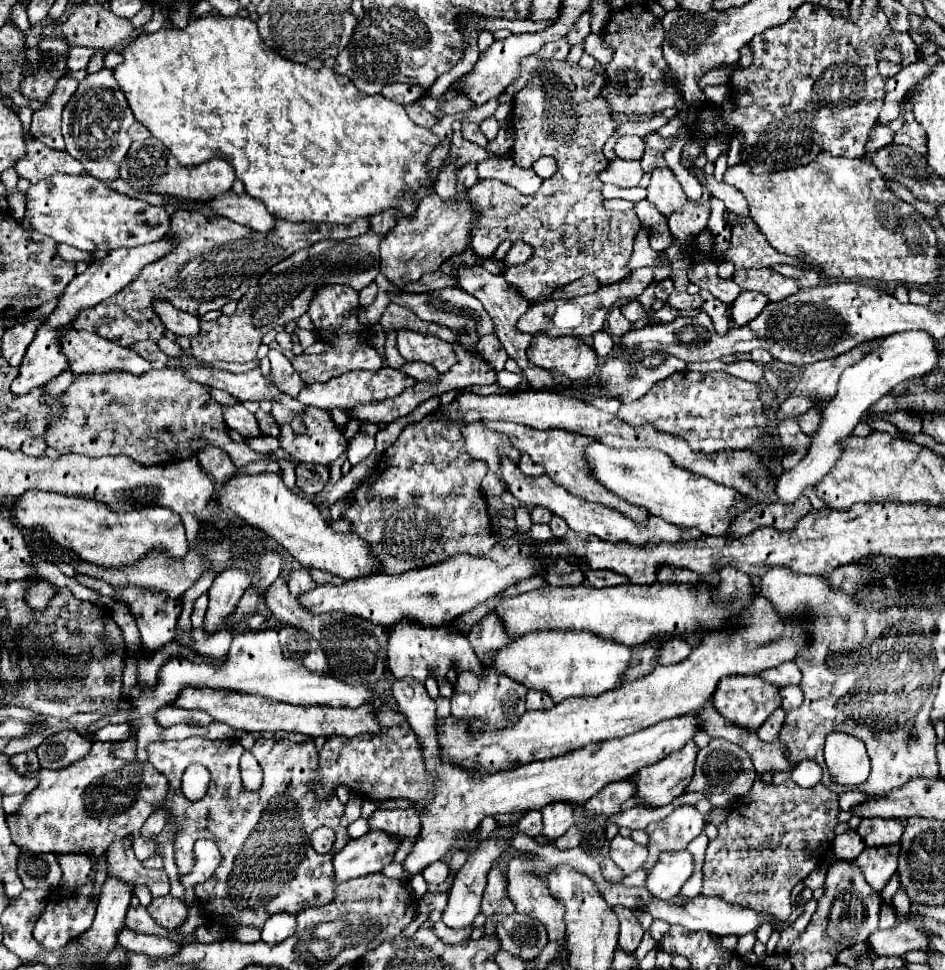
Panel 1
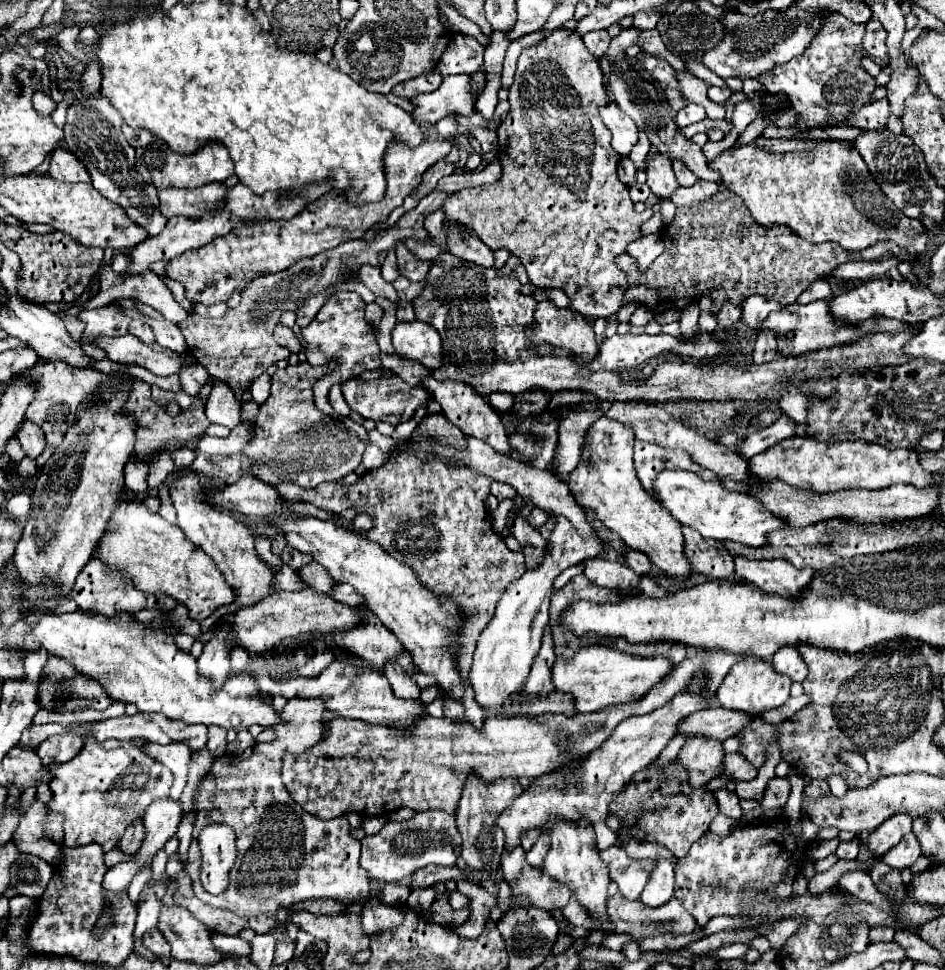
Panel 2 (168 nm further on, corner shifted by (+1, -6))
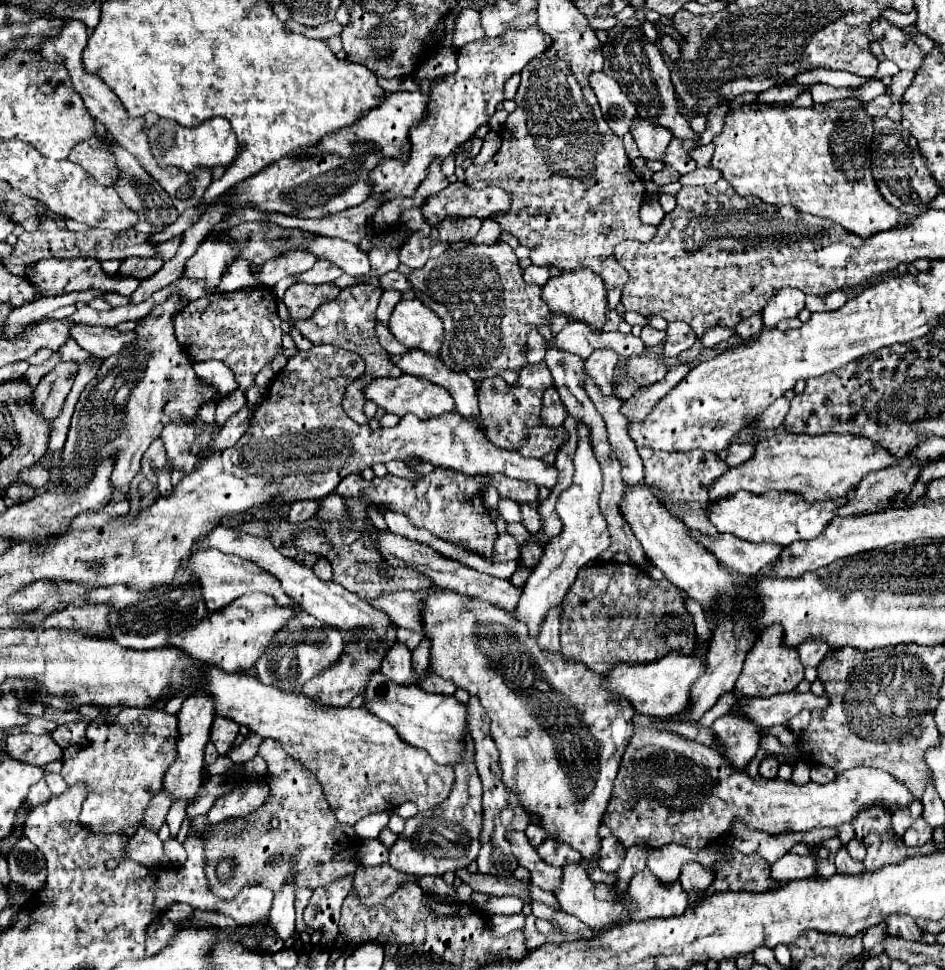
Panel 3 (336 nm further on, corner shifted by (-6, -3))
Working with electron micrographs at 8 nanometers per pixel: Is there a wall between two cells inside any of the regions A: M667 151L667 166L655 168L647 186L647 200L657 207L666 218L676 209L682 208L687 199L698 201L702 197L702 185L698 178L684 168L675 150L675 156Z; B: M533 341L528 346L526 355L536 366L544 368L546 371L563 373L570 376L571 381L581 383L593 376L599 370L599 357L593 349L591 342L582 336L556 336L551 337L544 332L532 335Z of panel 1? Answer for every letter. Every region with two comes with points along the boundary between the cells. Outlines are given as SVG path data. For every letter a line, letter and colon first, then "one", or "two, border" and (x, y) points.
A: two, border (667, 165), (678, 182), (688, 198)
B: one

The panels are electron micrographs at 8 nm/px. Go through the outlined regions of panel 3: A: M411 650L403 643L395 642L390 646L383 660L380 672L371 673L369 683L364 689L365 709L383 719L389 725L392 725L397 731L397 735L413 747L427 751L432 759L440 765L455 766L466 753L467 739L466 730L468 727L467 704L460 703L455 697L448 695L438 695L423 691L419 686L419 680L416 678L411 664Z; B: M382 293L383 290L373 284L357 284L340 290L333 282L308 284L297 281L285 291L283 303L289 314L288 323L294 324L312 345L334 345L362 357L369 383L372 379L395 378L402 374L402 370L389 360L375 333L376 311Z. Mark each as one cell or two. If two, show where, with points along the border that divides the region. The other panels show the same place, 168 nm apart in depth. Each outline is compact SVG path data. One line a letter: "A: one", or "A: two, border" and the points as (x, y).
A: two, border (379, 672), (382, 672), (399, 684), (418, 683)
B: two, border (340, 290), (335, 297), (324, 301), (307, 318), (299, 318), (294, 324)

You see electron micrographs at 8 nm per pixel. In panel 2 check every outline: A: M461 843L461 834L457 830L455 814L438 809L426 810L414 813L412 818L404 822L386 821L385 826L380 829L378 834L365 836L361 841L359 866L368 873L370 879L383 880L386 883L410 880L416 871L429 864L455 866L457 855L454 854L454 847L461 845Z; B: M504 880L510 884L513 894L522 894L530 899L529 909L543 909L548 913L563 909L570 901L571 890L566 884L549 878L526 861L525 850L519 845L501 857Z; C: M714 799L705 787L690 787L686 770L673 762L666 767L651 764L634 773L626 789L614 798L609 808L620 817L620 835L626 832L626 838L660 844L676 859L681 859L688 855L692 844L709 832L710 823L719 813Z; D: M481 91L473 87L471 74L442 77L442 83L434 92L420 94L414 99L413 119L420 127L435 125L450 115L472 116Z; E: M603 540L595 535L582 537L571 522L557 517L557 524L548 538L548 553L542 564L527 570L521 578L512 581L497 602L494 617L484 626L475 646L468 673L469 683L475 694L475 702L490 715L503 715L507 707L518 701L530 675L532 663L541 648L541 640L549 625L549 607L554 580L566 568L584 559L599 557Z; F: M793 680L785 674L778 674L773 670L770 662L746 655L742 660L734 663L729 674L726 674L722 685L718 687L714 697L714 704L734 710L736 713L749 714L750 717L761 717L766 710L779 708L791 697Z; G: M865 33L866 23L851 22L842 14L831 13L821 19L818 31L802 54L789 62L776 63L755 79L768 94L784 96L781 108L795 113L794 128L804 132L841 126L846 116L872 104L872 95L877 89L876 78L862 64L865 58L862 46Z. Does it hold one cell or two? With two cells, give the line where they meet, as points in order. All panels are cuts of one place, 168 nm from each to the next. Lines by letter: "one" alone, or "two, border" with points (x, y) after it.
A: one
B: one
C: one
D: one
E: one
F: one
G: one

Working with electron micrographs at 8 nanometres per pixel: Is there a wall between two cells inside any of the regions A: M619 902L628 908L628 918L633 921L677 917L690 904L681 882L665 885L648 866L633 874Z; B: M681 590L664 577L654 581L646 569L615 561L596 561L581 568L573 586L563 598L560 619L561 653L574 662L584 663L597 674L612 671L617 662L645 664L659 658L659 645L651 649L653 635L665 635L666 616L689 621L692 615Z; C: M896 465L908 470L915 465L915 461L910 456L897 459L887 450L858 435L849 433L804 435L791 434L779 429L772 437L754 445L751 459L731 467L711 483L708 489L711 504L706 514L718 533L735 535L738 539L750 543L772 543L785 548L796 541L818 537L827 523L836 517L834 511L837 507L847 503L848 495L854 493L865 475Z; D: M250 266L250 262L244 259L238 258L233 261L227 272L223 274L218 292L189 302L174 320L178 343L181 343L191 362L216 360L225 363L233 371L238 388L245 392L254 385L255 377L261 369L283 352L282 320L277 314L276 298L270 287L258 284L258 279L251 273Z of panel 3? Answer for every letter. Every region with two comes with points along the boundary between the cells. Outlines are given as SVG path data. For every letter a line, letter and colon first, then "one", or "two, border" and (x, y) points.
A: one
B: one
C: two, border (847, 496), (810, 501), (789, 490), (769, 490), (763, 493), (738, 490), (711, 503)
D: two, border (258, 285), (238, 289), (218, 292)

